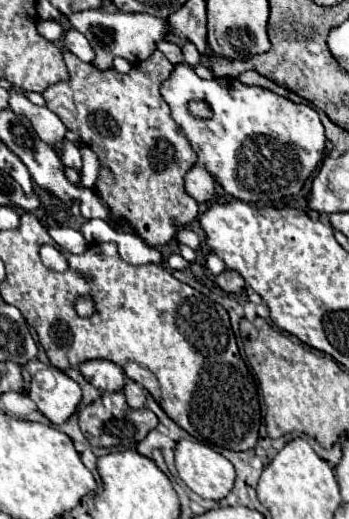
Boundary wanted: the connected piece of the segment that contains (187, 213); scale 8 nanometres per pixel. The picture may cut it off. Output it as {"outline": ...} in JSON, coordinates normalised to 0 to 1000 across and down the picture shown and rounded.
{"outline":[[[189,98],[189,125],[201,152],[195,160],[143,164],[120,179],[132,206],[155,214],[201,252],[223,256],[281,299],[287,333],[275,364],[287,372],[287,383],[321,403],[321,410],[361,422],[424,472],[476,472],[516,437],[539,434],[567,414],[567,391],[527,364],[527,337],[562,314],[562,299],[539,268],[521,260],[516,245],[499,237],[499,229],[487,229],[487,210],[476,206],[476,195],[453,175],[464,156],[487,148],[499,125],[458,98],[441,98],[418,118],[390,121],[361,145],[344,145],[338,137],[287,141],[201,98]]]}

